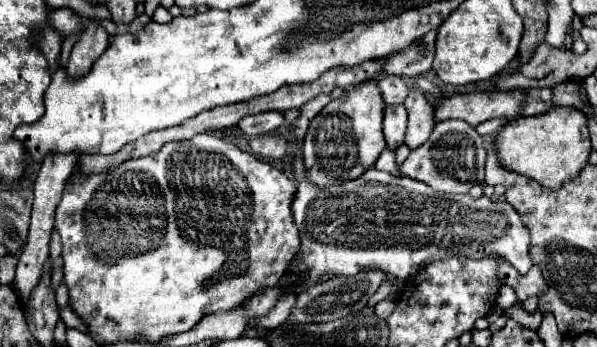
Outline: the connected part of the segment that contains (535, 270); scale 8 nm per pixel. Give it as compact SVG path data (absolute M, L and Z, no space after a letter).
M496 257L496 259L500 263L500 279L516 291L520 301L526 301L530 297L540 297L540 295L544 295L548 291L548 285L546 285L546 281L544 281L544 277L540 273L540 267L534 265L526 275L520 275L520 273L512 271L510 263L506 263L500 257Z

